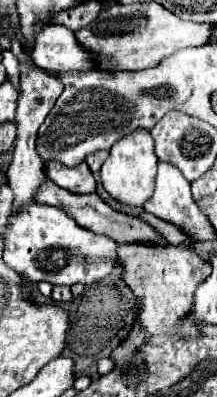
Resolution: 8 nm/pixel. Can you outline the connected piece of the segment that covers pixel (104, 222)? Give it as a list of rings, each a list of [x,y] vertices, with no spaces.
[[[49,182],[45,184],[45,188],[41,188],[41,192],[37,192],[35,196],[37,202],[41,204],[49,204],[49,206],[57,206],[61,210],[65,210],[69,216],[73,216],[73,220],[77,220],[77,224],[81,224],[83,228],[89,228],[91,232],[99,232],[109,236],[111,240],[115,240],[117,244],[133,244],[135,240],[141,240],[141,244],[153,244],[153,246],[167,246],[169,242],[153,228],[149,226],[145,220],[135,218],[135,216],[125,216],[115,212],[113,208],[109,208],[95,192],[93,194],[73,194],[65,188],[59,188],[57,184]]]

